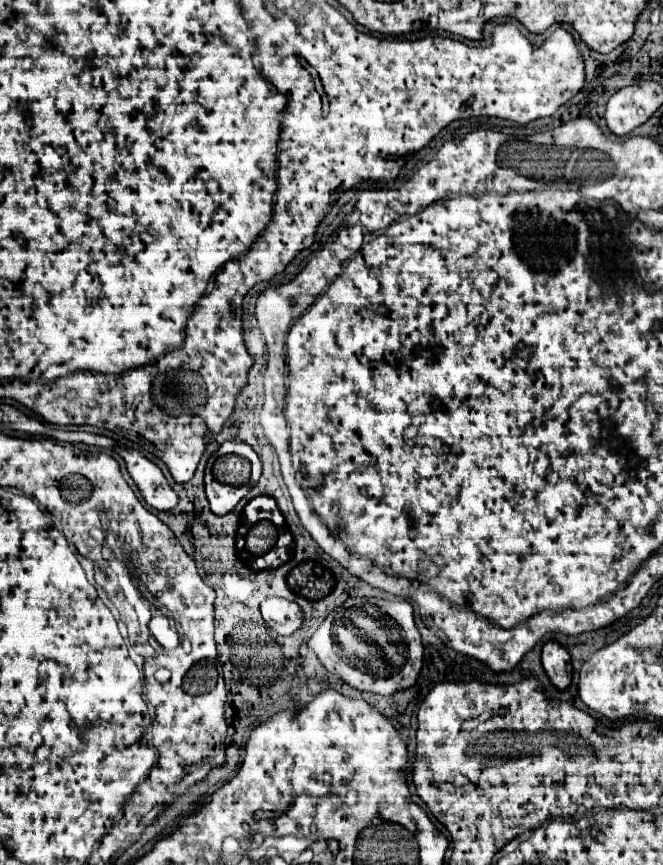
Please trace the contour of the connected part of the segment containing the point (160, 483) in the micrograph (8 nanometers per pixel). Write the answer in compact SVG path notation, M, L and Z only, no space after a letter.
M116 448L116 452L124 458L126 470L132 476L138 490L142 492L142 498L148 506L156 510L168 510L178 504L176 492L170 488L168 480L156 464L148 462L148 458L144 458L138 450Z

